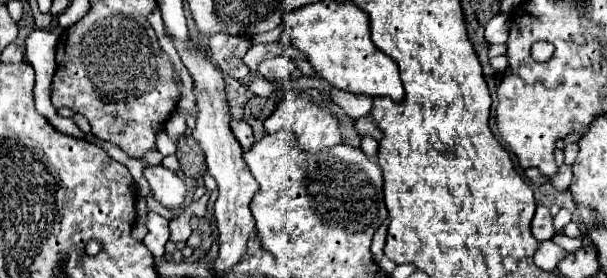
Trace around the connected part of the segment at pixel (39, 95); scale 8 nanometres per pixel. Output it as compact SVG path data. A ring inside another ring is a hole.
M34 29L28 35L28 45L26 45L26 59L36 71L36 85L34 85L34 101L36 109L62 133L82 137L84 133L64 117L56 115L56 109L50 103L50 85L52 85L52 73L56 73L56 41L58 35L46 31L46 29Z

